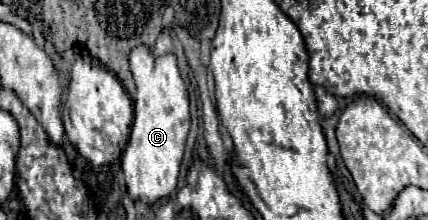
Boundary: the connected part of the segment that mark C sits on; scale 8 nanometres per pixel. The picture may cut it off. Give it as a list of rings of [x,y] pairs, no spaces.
[[[140,44],[130,52],[130,72],[136,84],[134,124],[128,146],[122,154],[122,172],[132,200],[152,204],[174,192],[180,162],[190,130],[188,88],[180,76],[174,52],[156,56],[148,46]]]

